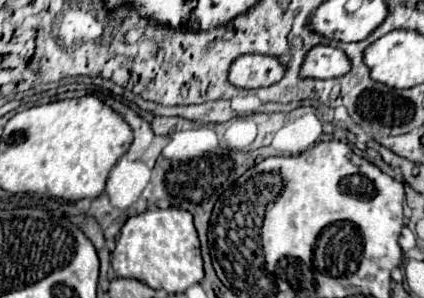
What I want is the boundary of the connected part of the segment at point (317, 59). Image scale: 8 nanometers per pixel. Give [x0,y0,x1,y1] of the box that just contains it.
[302,45,352,79]

